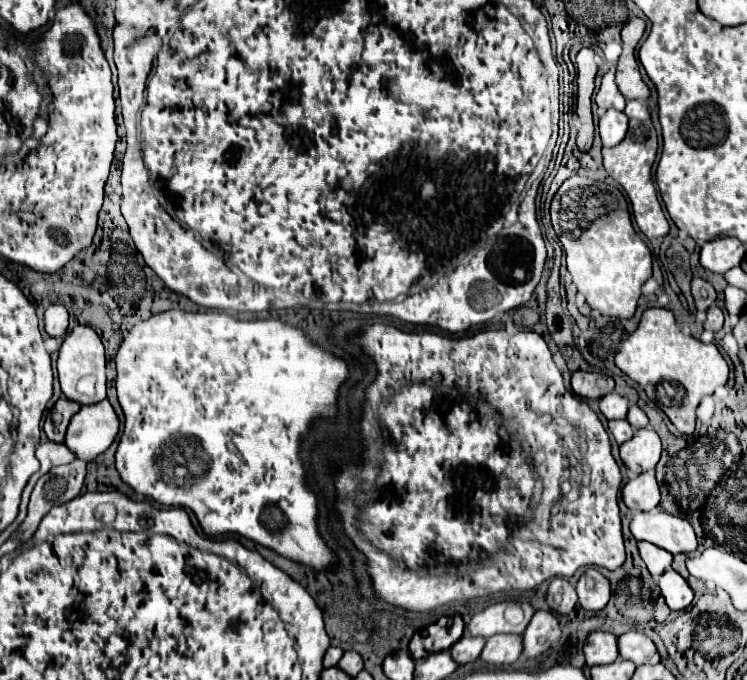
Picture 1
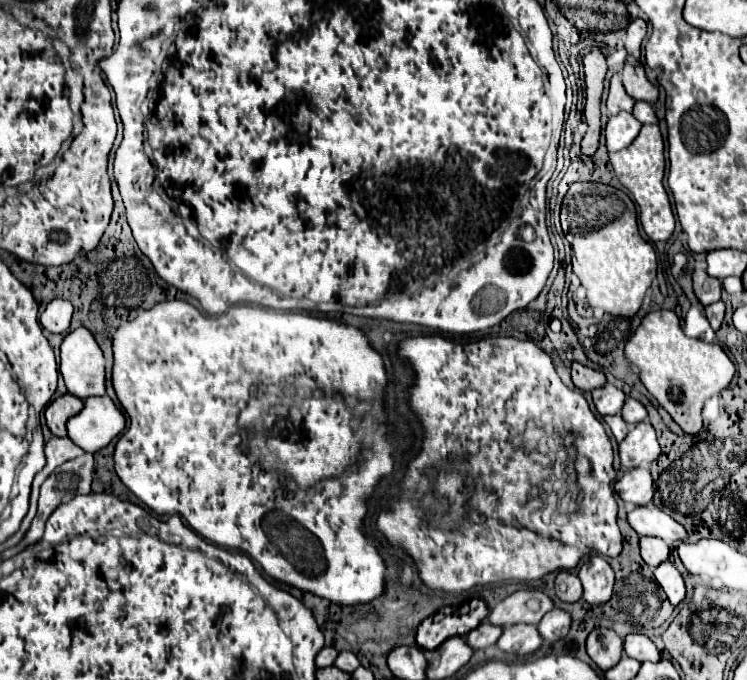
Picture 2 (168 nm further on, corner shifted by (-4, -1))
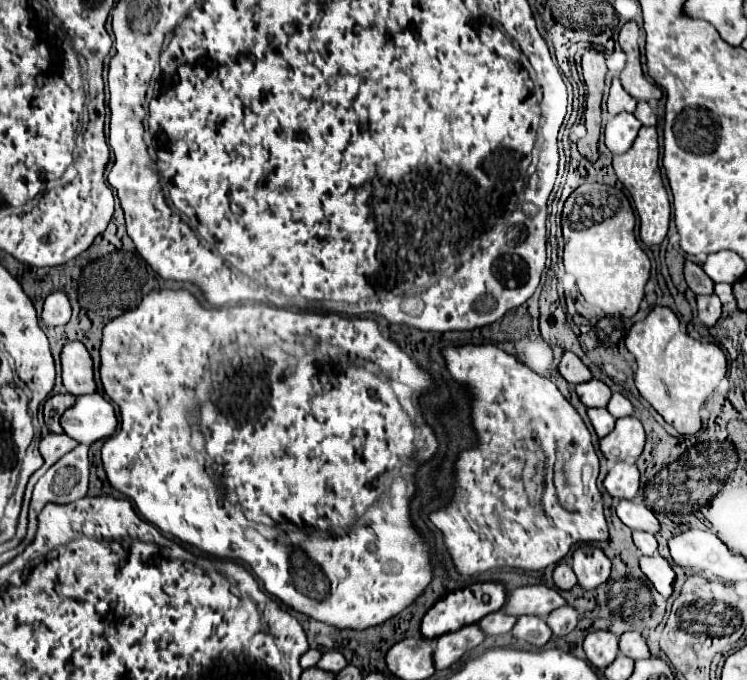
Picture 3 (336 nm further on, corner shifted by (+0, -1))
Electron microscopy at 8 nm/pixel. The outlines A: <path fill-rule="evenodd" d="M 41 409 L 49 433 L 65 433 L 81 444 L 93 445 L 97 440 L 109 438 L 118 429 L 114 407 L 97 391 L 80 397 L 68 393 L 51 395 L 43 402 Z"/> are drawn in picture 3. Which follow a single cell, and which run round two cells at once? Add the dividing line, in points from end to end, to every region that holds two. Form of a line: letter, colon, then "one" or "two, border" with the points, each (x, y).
A: two, border (76, 397), (75, 402), (60, 416), (59, 422), (64, 432)

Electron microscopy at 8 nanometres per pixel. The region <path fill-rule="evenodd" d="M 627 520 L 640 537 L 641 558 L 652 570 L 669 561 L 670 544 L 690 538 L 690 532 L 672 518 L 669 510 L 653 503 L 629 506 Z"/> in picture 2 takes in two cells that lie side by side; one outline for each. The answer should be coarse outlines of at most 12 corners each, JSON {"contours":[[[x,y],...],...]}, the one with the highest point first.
{"contours":[[[655,504],[632,507],[628,523],[639,537],[667,545],[688,541],[690,532]],[[640,537],[641,558],[654,570],[669,561],[670,546]]]}

